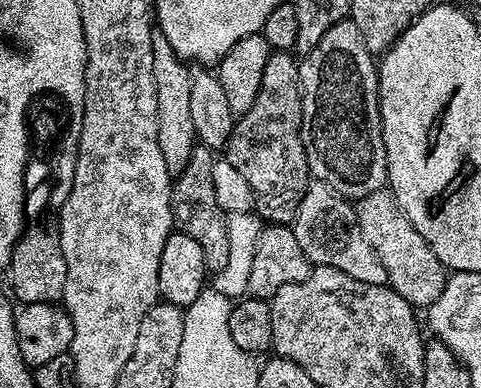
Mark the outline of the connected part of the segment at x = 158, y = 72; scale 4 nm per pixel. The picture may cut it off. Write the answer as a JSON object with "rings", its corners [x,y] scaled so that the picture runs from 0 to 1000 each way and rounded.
{"rings":[[[324,75],[318,85],[318,229],[326,229],[326,363],[335,374],[335,405],[343,405],[343,425],[358,456],[374,451],[410,376],[401,302],[395,286],[393,219],[397,216],[397,173],[360,137],[360,116]]]}

